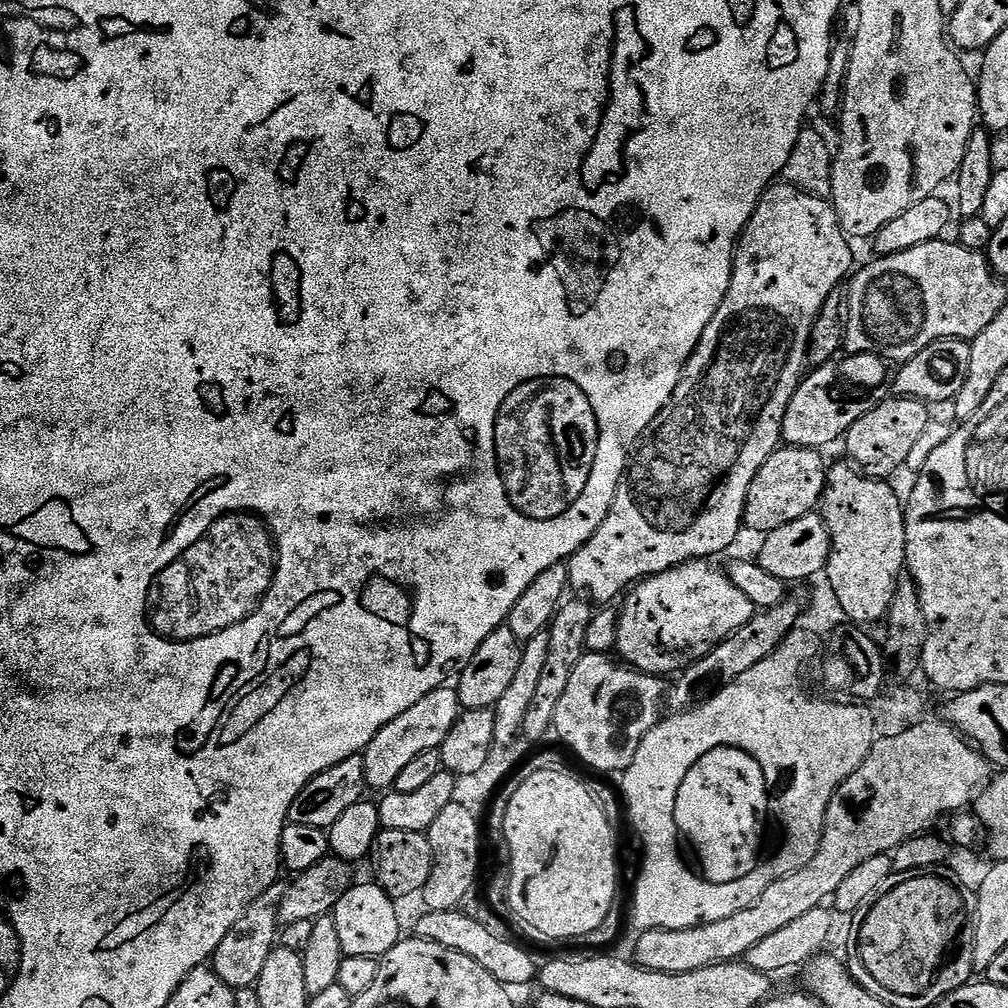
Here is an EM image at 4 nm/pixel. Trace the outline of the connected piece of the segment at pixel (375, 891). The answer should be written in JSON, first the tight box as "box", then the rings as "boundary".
{"box":[331,882,400,958],"boundary":[[[375,882],[369,884],[353,883],[342,894],[336,911],[331,913],[337,926],[338,941],[345,956],[370,956],[382,958],[395,944],[400,943],[400,916],[396,913],[397,901],[392,900]]]}

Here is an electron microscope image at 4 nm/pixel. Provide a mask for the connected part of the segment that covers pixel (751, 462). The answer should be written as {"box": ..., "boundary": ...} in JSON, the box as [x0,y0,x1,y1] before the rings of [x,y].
{"box":[566,182,853,606],"boundary":[[[787,182],[777,183],[771,190],[765,192],[760,199],[760,205],[754,210],[750,222],[740,234],[732,262],[732,285],[722,302],[722,306],[718,306],[718,314],[714,314],[710,326],[706,326],[694,354],[685,364],[684,375],[680,377],[670,402],[661,410],[658,418],[654,418],[654,422],[650,422],[648,429],[640,435],[639,441],[631,453],[624,477],[621,478],[618,490],[614,494],[614,502],[610,506],[602,526],[598,526],[594,535],[566,561],[568,582],[573,589],[585,588],[588,591],[586,596],[589,601],[600,606],[608,606],[613,603],[612,599],[616,595],[619,597],[621,594],[627,593],[637,582],[646,580],[649,576],[656,576],[659,572],[677,568],[680,564],[686,564],[690,560],[713,558],[712,556],[726,551],[735,542],[736,535],[742,532],[746,494],[750,490],[750,482],[754,482],[758,470],[762,470],[766,461],[776,453],[777,448],[781,447],[780,431],[782,430],[784,415],[794,398],[796,388],[806,375],[808,343],[812,337],[812,327],[816,321],[816,315],[822,310],[822,302],[826,302],[829,294],[837,291],[840,283],[844,279],[845,283],[853,271],[852,248],[848,244],[851,244],[849,237],[845,236],[840,228],[840,219],[836,217],[836,210],[828,200],[807,196],[805,192],[800,192]]]}

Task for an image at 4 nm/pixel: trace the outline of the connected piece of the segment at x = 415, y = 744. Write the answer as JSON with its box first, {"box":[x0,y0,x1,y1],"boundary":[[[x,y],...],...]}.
{"box":[362,686,462,790],"boundary":[[[445,686],[436,688],[430,694],[426,694],[426,698],[422,698],[414,706],[410,706],[410,710],[406,710],[402,714],[398,714],[398,718],[394,718],[394,722],[390,722],[379,732],[378,735],[364,749],[362,755],[364,757],[364,782],[369,789],[384,788],[380,790],[388,790],[393,787],[398,778],[398,774],[402,774],[402,769],[413,758],[418,758],[418,754],[426,754],[427,752],[435,752],[439,749],[443,740],[450,734],[450,730],[454,727],[455,722],[461,716],[462,709],[460,706],[460,693],[455,687]]]}

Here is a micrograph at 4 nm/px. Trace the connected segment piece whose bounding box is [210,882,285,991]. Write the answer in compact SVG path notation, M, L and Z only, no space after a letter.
M277 882L266 890L266 894L258 894L250 906L230 926L230 934L218 942L218 950L214 950L210 966L226 986L230 986L233 991L244 988L255 987L258 978L262 974L262 969L266 966L269 954L278 946L278 933L282 927L280 923L280 903L284 897L285 885Z

